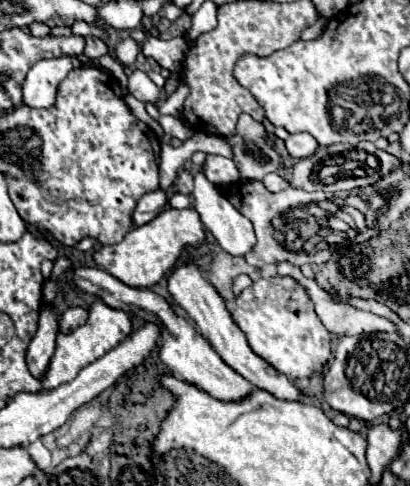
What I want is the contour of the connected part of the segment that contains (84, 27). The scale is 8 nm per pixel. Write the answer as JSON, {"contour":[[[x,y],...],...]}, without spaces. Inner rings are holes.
{"contour":[[[79,20],[79,22],[75,22],[71,30],[73,30],[73,34],[75,34],[75,36],[89,36],[89,34],[91,34],[91,36],[99,36],[99,38],[103,38],[103,36],[105,36],[105,30],[103,30],[103,28],[89,26],[87,22],[81,22],[81,20]]]}

